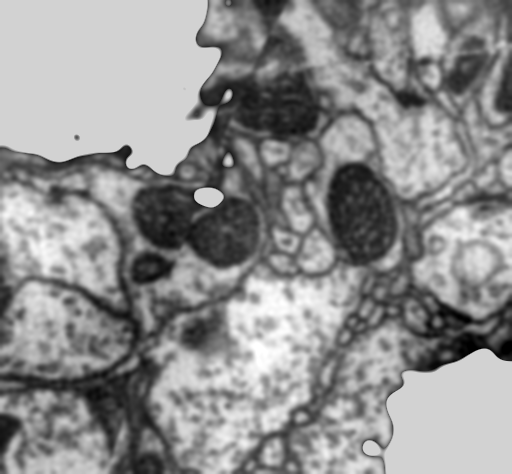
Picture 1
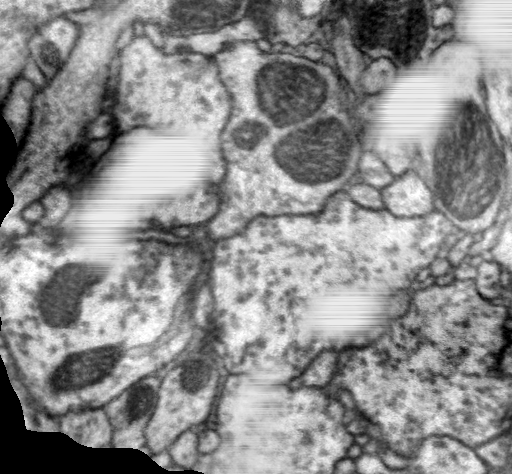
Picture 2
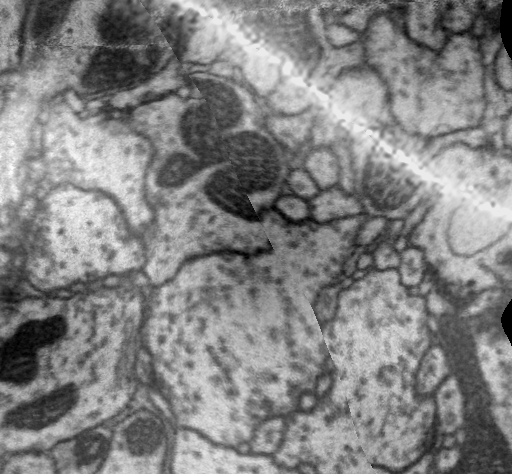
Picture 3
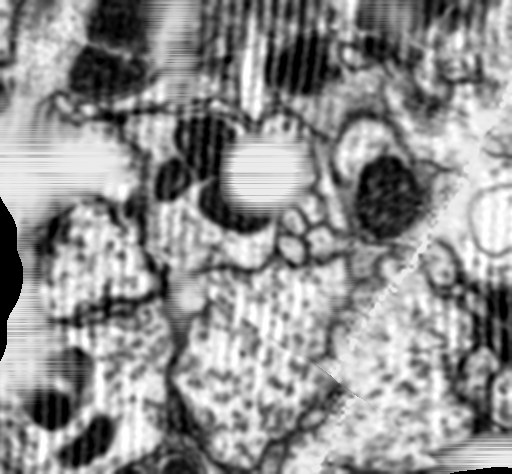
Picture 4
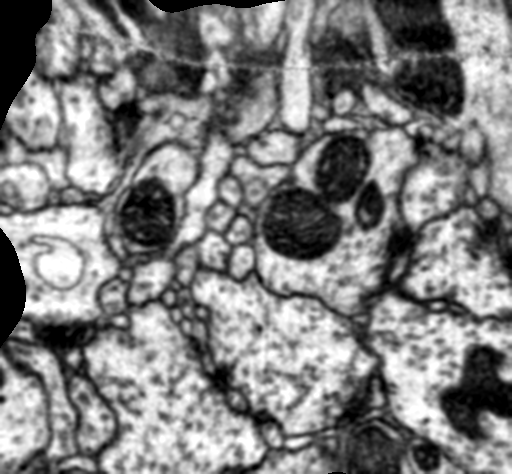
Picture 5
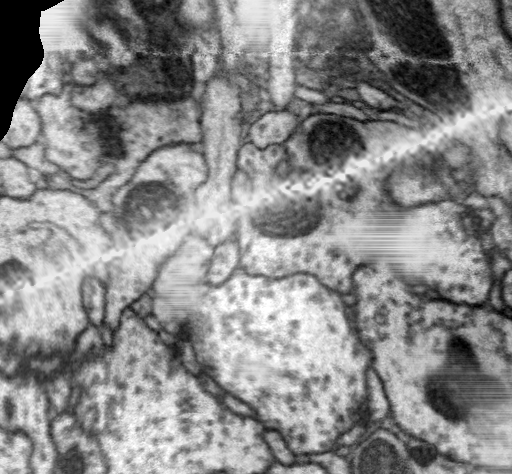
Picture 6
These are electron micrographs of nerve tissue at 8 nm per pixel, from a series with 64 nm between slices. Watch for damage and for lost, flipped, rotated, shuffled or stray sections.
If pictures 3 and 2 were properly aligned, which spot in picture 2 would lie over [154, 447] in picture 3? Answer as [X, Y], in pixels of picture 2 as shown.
[204, 391]

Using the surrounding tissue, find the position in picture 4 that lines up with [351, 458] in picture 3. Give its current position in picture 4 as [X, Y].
[382, 438]

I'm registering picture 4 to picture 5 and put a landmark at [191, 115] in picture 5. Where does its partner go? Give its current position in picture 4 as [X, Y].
[355, 92]

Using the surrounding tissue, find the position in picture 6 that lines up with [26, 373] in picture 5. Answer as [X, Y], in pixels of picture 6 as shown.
[10, 419]

